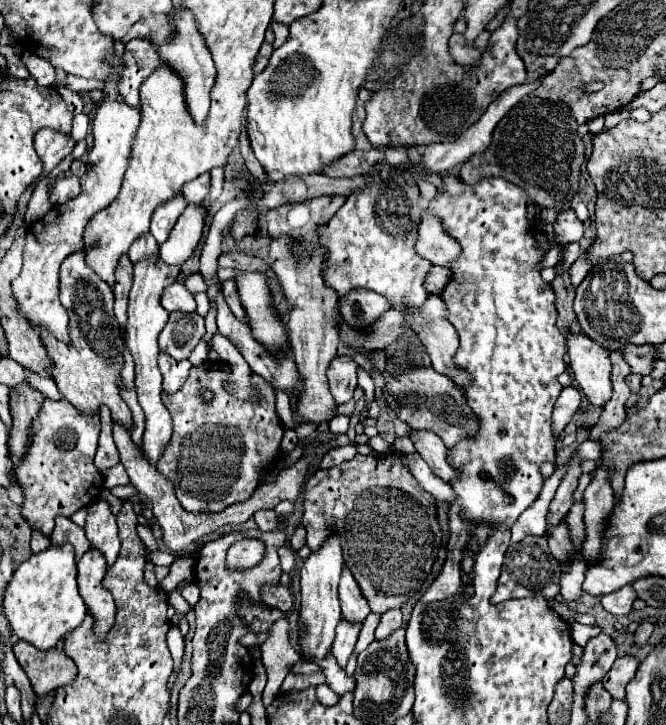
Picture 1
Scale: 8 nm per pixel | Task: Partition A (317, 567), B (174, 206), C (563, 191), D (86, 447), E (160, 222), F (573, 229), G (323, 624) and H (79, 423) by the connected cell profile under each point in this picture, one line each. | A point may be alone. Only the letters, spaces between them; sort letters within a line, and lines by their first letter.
A G
B E
C
D H
F

